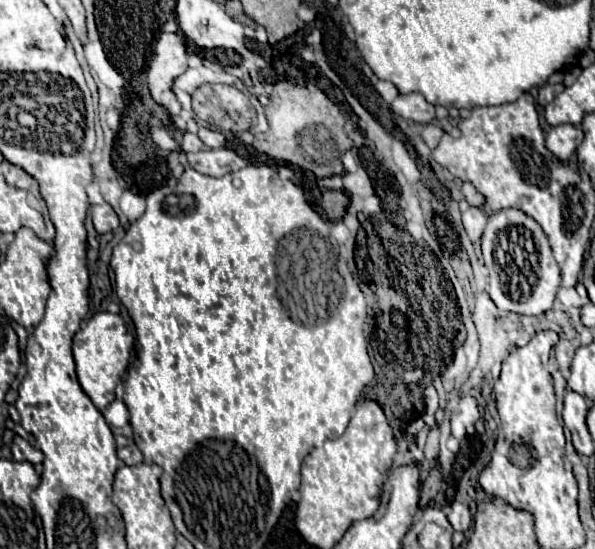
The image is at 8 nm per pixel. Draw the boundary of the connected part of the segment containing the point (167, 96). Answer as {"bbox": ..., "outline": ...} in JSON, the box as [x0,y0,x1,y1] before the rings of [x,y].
{"bbox":[147,32,187,116],"outline":[[[163,32],[157,40],[153,60],[147,72],[147,86],[153,100],[163,106],[171,116],[181,112],[181,104],[177,102],[171,84],[173,80],[187,70],[187,52],[185,40],[179,32]]]}

